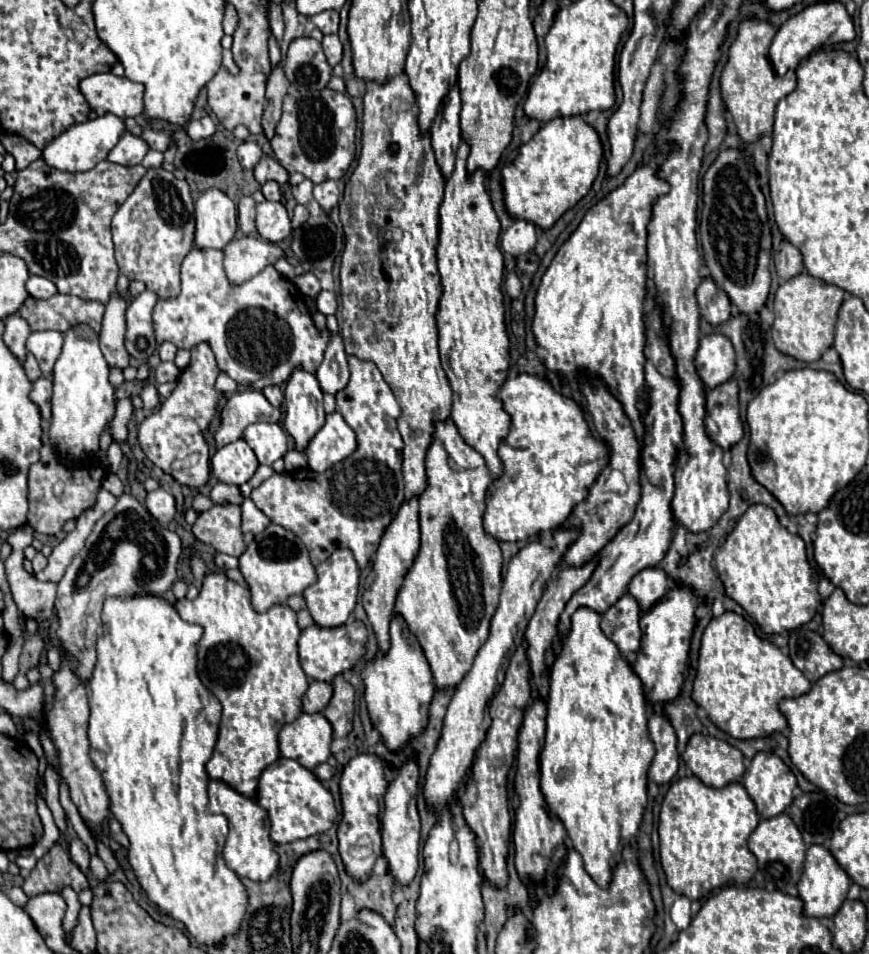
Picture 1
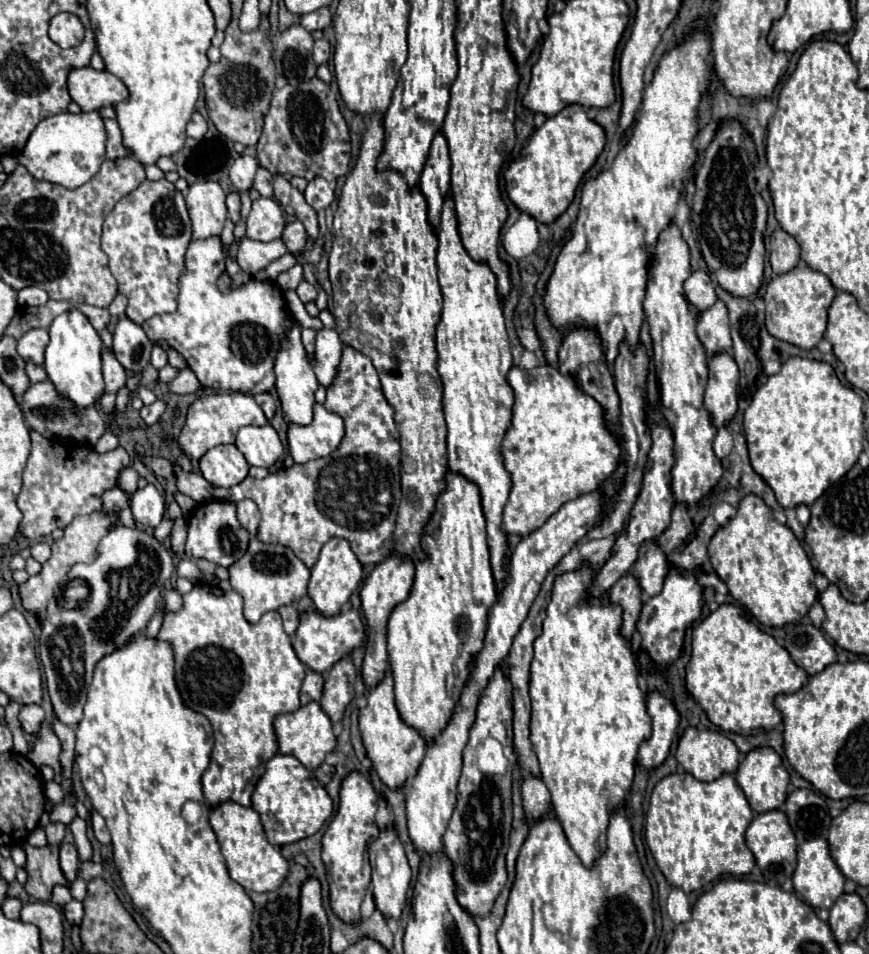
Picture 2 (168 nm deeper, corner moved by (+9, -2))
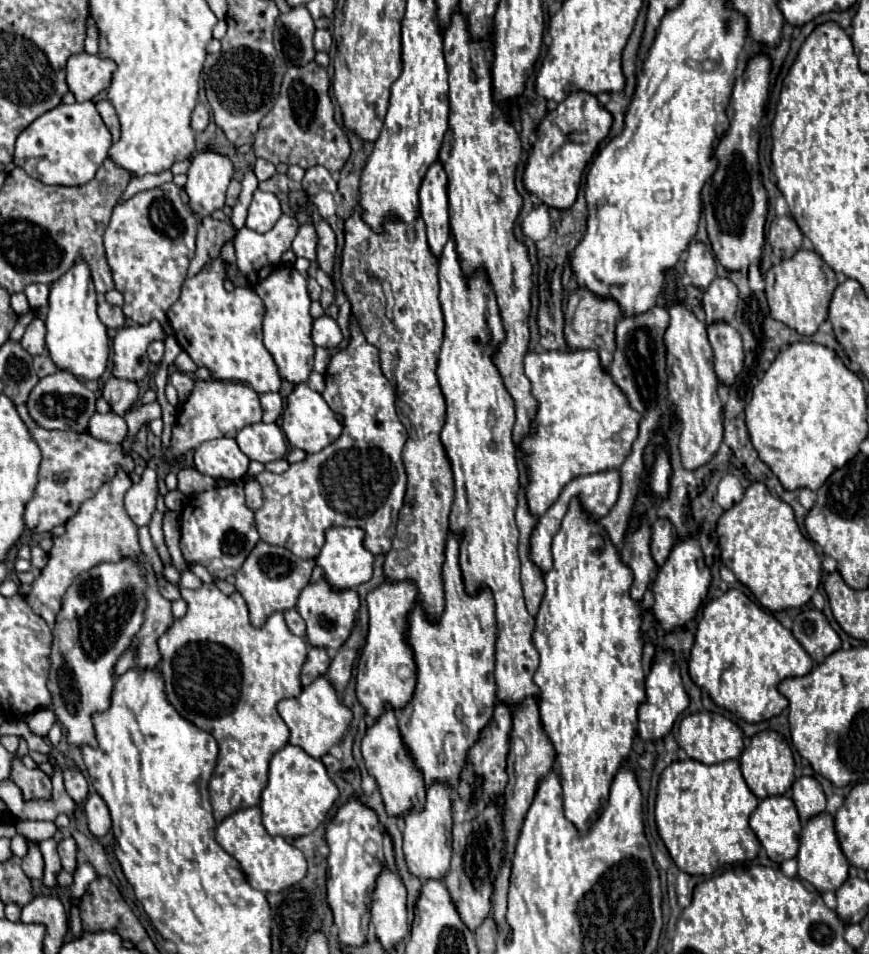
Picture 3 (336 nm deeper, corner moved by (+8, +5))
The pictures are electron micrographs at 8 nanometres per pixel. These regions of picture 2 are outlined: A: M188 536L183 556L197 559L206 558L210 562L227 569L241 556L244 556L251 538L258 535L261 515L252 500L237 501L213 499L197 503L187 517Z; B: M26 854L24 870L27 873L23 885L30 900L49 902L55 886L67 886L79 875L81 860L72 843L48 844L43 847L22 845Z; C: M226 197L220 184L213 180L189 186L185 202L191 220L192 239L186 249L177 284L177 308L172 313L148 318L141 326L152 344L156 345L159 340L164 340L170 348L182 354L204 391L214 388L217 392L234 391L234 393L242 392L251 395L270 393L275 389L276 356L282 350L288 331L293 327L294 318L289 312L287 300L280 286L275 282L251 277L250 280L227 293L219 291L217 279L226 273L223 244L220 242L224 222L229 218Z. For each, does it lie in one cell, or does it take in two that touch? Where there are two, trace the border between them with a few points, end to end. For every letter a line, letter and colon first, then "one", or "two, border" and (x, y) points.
A: two, border (236, 503), (236, 519), (250, 538)
B: two, border (59, 846), (59, 867), (69, 882)
C: two, border (219, 237), (212, 235), (207, 238), (192, 239)

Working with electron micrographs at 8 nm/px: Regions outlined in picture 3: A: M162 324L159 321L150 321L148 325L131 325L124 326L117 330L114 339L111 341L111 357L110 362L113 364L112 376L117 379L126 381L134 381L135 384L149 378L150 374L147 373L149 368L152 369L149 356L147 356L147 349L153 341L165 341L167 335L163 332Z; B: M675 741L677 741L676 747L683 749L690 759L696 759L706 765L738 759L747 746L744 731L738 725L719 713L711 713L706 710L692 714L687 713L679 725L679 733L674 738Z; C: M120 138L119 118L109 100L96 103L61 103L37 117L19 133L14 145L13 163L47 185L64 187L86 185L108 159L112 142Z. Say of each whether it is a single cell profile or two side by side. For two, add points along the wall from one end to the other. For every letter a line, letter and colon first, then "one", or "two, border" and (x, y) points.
A: one
B: one
C: two, border (96, 105), (96, 111), (110, 133), (112, 141)

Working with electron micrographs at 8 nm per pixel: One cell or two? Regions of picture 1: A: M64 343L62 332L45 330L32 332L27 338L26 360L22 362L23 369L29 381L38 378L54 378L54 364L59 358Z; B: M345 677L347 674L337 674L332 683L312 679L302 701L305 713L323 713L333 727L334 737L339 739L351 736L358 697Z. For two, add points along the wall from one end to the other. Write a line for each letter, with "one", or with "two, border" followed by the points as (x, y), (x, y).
A: two, border (28, 353), (36, 360), (42, 376)
B: two, border (332, 683), (332, 695), (328, 704), (322, 710), (323, 712)

